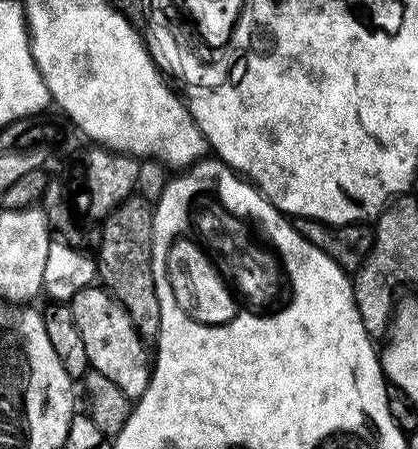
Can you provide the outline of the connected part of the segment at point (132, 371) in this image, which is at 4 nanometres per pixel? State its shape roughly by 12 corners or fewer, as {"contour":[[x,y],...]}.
{"contour":[[99,285],[69,306],[90,366],[127,399],[141,398],[143,369],[129,313]]}

